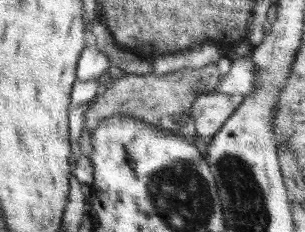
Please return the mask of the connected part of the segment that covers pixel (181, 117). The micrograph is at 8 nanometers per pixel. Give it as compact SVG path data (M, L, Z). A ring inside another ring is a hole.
M207 64L201 68L173 69L165 75L135 75L125 74L116 78L114 83L91 100L91 105L83 114L83 130L86 128L89 134L97 128L97 124L105 118L111 118L115 114L125 114L139 118L159 130L169 130L173 134L195 141L196 129L191 115L191 106L200 95L215 92L221 83L222 76L217 64Z

